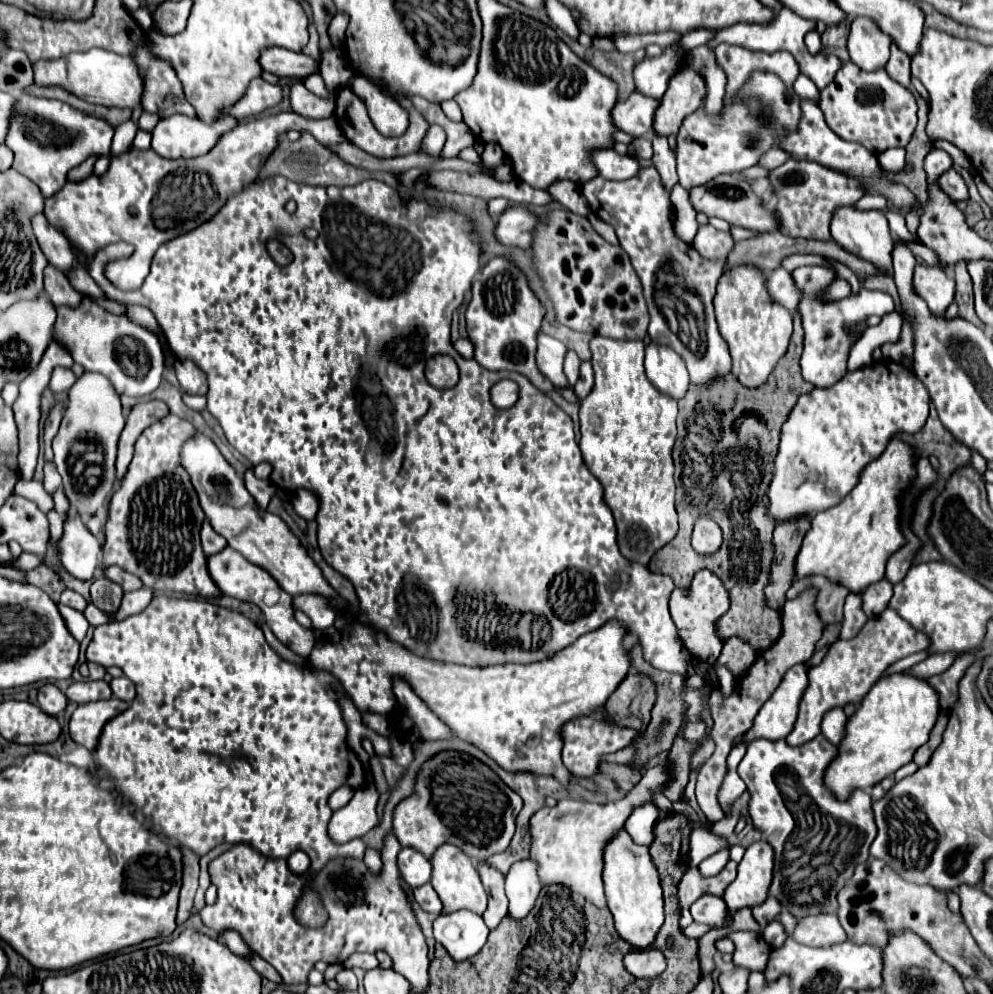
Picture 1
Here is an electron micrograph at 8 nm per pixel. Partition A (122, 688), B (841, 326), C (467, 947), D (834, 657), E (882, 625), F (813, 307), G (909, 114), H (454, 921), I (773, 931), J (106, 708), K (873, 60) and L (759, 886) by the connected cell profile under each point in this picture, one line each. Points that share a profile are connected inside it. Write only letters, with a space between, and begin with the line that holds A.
A
B F
C H
D E
G
I
J
K
L

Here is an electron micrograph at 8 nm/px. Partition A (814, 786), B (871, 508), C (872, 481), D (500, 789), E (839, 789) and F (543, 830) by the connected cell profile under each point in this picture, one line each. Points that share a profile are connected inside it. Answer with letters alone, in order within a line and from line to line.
A
B C
D
E
F

